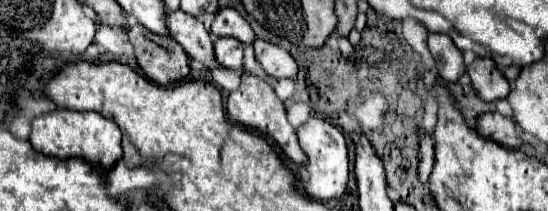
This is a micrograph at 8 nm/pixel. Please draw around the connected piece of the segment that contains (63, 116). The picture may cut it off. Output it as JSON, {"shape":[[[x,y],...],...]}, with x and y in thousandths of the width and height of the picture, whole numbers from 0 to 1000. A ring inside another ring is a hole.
{"shape":[[[104,517],[97,536],[78,536],[60,564],[60,621],[53,649],[57,687],[97,744],[151,744],[166,782],[199,810],[224,735],[221,706],[221,621],[217,602],[181,545],[181,536],[162,536],[162,526],[133,526],[133,517]]]}

